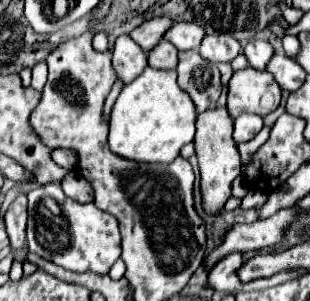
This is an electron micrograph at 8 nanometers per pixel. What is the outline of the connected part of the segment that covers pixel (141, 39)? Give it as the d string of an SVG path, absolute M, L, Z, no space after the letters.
M156 16L154 20L146 20L144 24L140 24L138 28L134 28L130 32L132 40L142 46L146 52L150 52L164 36L164 32L174 24L174 20L166 18L166 16Z

